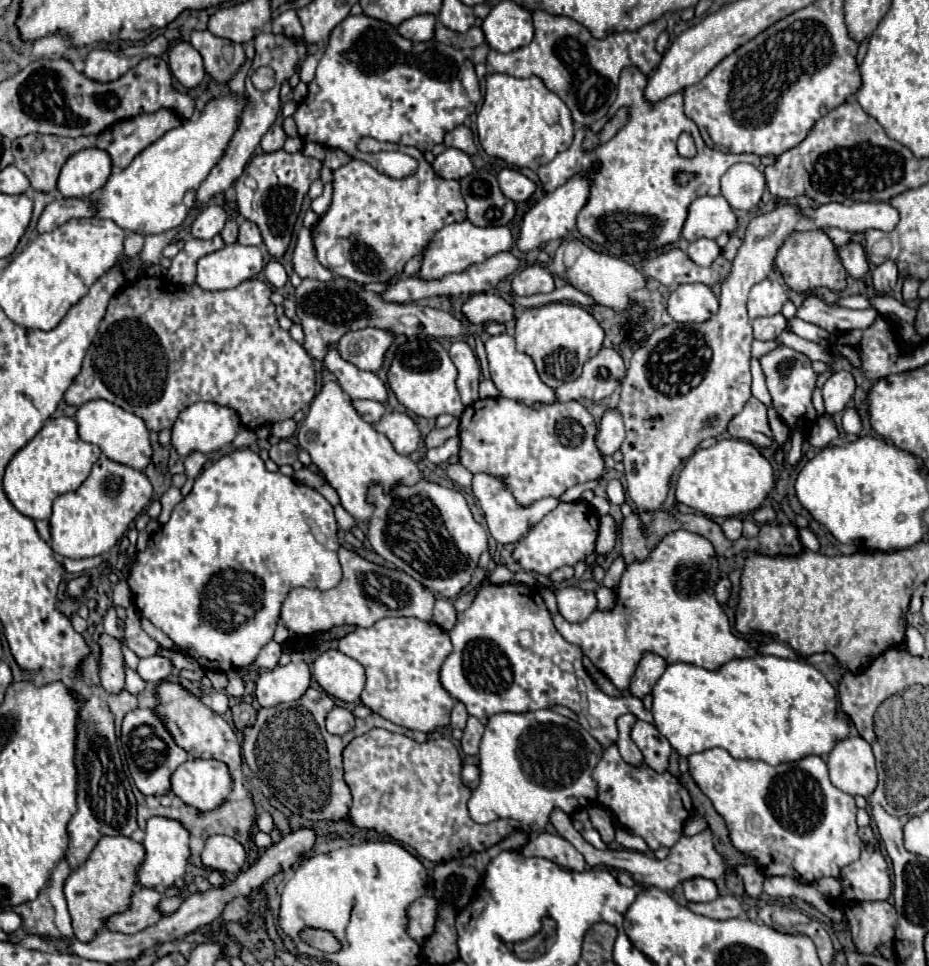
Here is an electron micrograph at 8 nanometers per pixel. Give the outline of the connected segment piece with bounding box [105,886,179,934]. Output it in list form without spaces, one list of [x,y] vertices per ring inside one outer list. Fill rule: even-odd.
[[[137,886],[135,894],[131,898],[129,910],[123,914],[111,916],[105,924],[105,928],[113,930],[113,932],[125,932],[125,934],[141,932],[141,930],[157,924],[159,918],[163,916],[159,912],[159,902],[167,896],[177,896],[177,894],[179,894],[177,886],[169,886],[165,890]]]

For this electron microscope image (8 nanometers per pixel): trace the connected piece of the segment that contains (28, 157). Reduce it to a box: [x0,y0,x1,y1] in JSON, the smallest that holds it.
[13,134,91,192]

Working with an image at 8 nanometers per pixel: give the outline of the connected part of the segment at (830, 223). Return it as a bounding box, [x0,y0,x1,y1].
[799,202,899,232]

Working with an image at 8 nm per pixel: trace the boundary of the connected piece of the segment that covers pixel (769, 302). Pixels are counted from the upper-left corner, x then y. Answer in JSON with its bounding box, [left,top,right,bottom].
[749,278,787,318]

